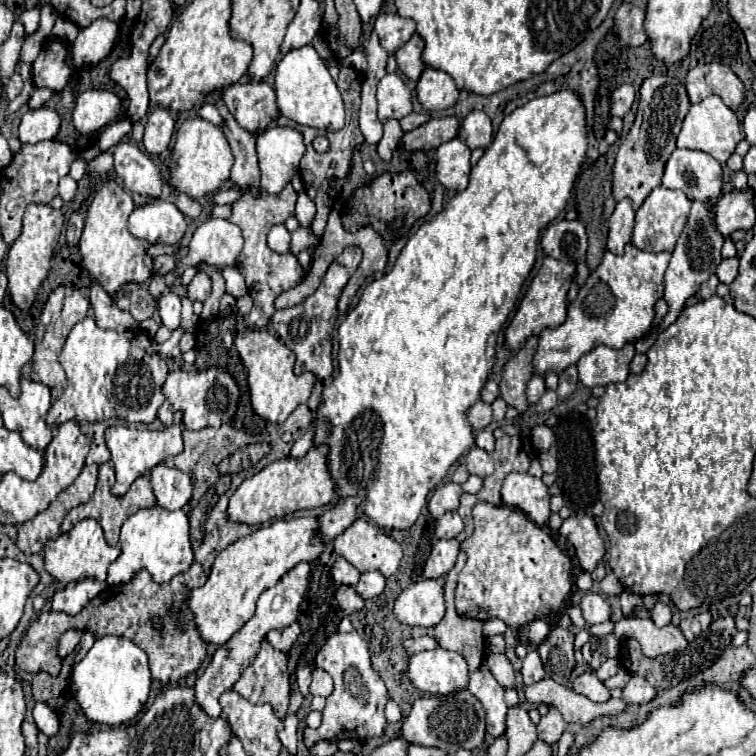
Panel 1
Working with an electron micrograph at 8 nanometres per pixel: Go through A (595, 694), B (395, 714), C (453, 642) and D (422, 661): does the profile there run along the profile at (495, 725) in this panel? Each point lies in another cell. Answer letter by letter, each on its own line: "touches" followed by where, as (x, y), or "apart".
A: apart
B: apart
C: touches (476, 669)
D: touches (467, 680)

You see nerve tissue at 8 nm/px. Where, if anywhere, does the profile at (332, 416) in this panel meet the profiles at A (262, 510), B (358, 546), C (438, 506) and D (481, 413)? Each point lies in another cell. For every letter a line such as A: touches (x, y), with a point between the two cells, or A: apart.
A: touches (328, 467)
B: touches (375, 523)
C: touches (431, 492)
D: touches (467, 418)

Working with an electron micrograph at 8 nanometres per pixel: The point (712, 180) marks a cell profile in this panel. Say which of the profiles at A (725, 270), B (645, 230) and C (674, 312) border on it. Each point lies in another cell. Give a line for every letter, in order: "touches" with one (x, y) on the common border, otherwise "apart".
A: apart
B: touches (679, 189)
C: touches (702, 202)

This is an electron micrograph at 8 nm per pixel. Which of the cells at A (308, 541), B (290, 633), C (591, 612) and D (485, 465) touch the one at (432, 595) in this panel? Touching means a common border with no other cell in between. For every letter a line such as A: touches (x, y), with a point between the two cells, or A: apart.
A: apart
B: apart
C: apart
D: apart

